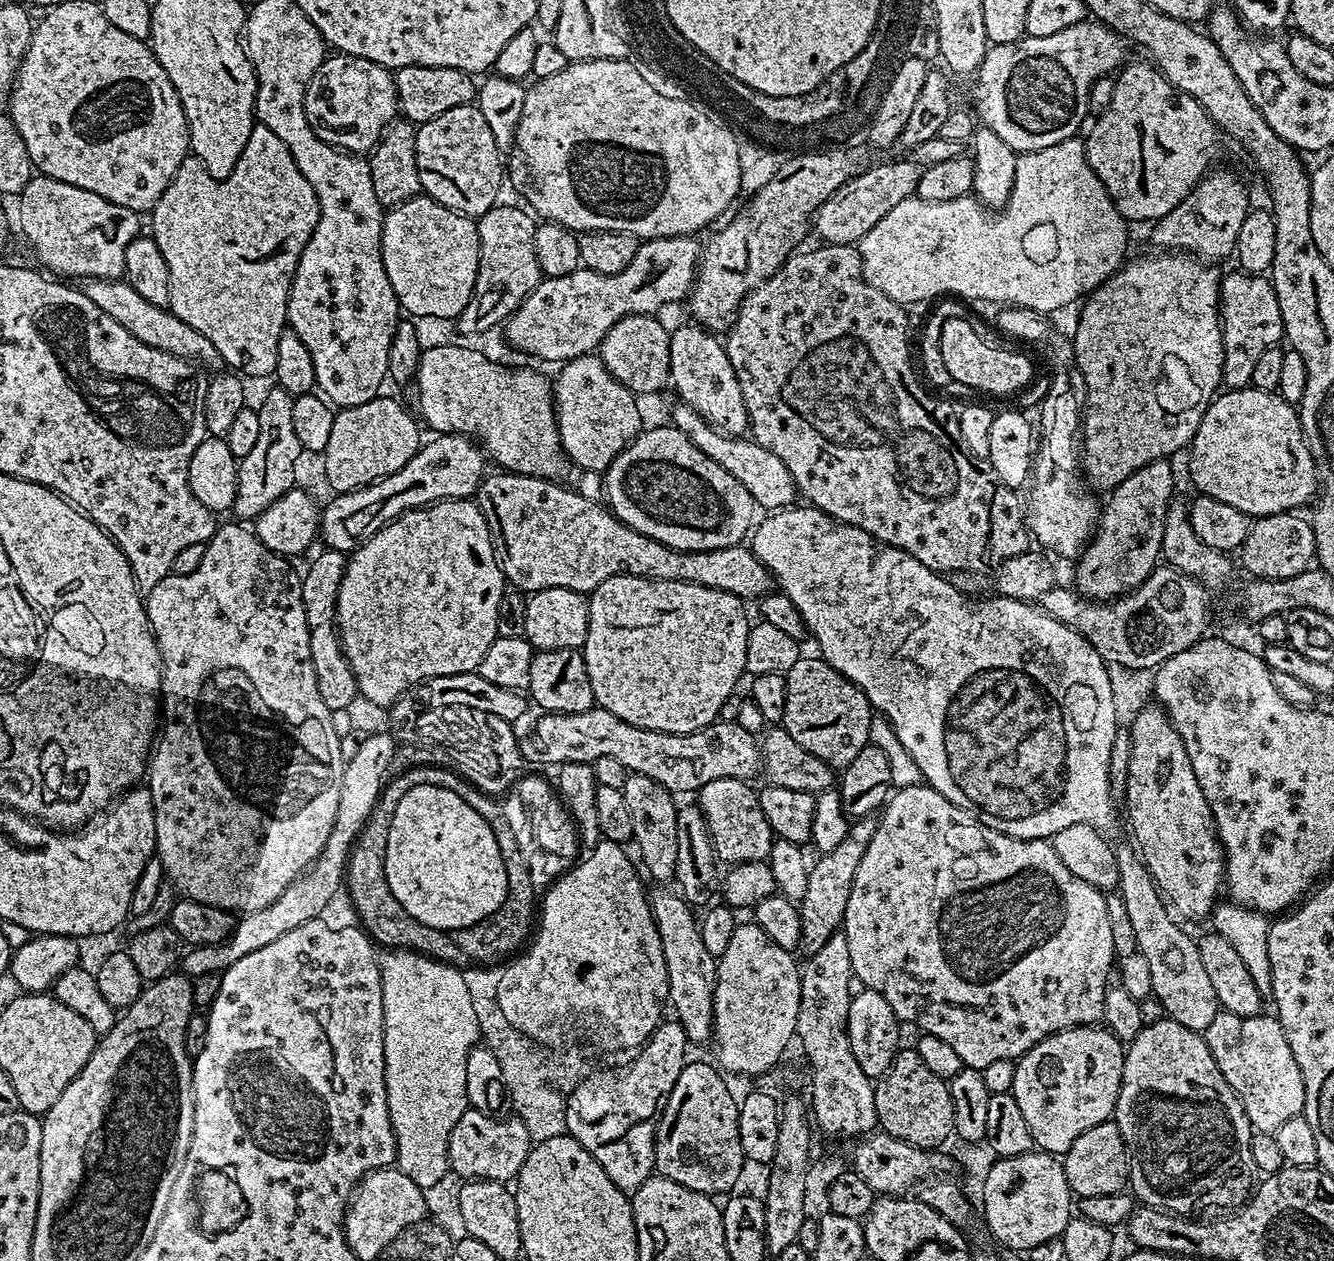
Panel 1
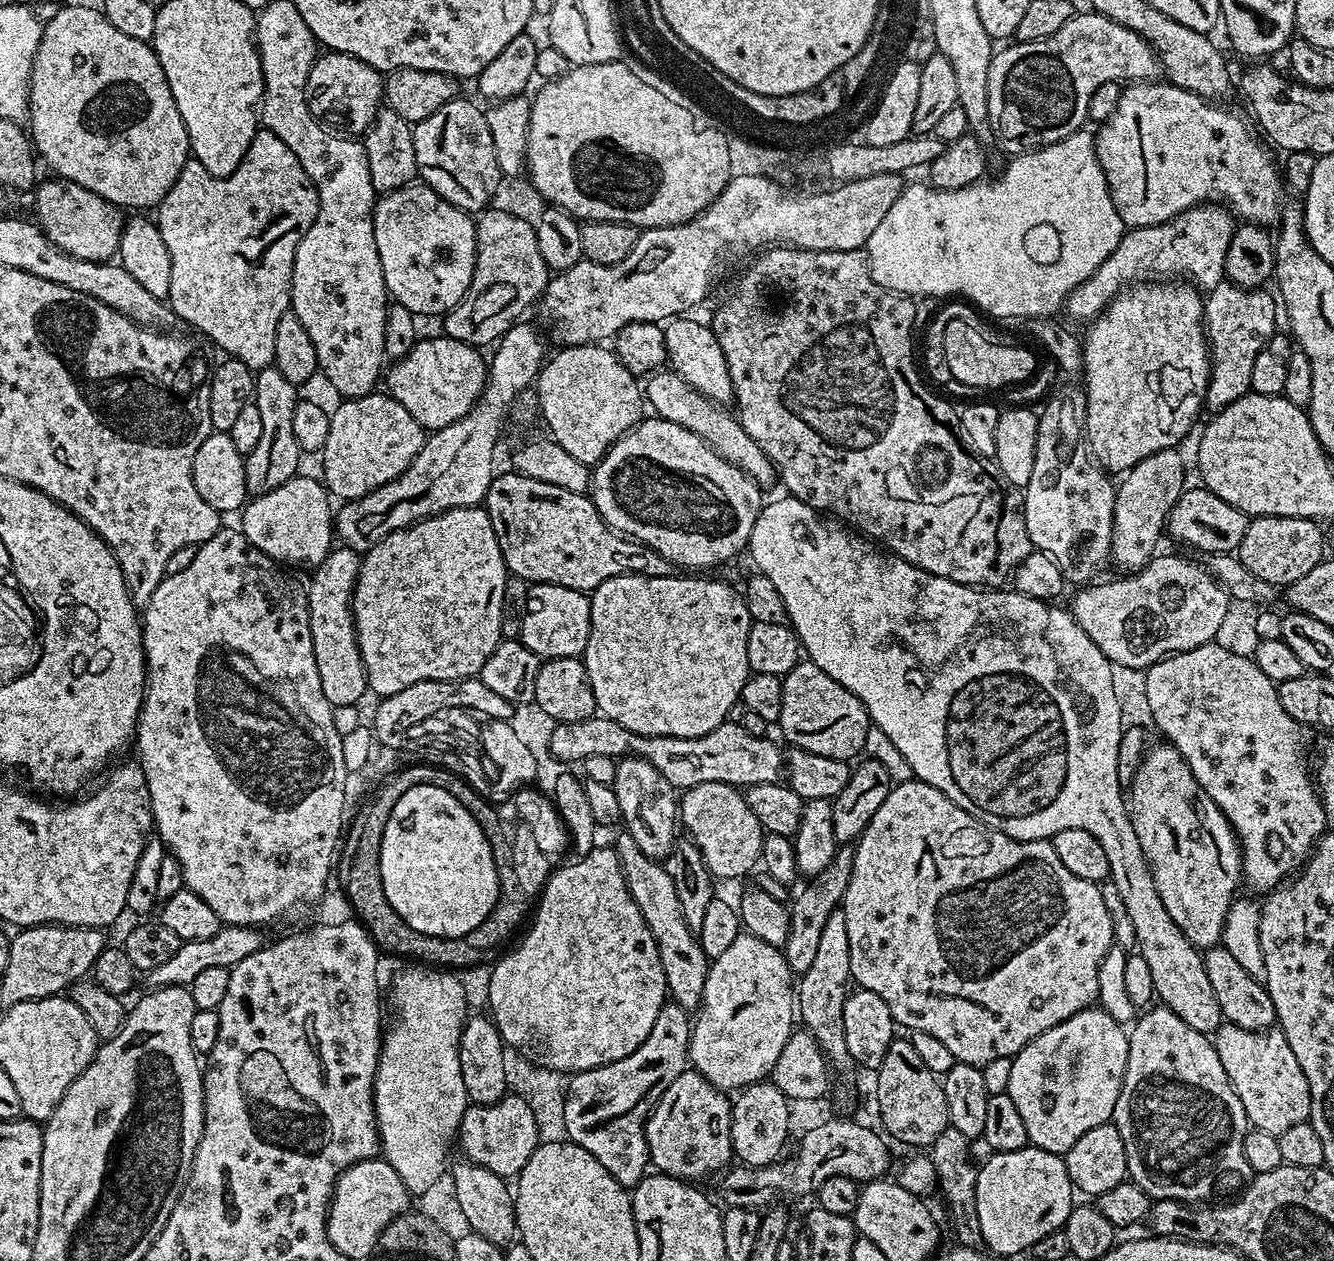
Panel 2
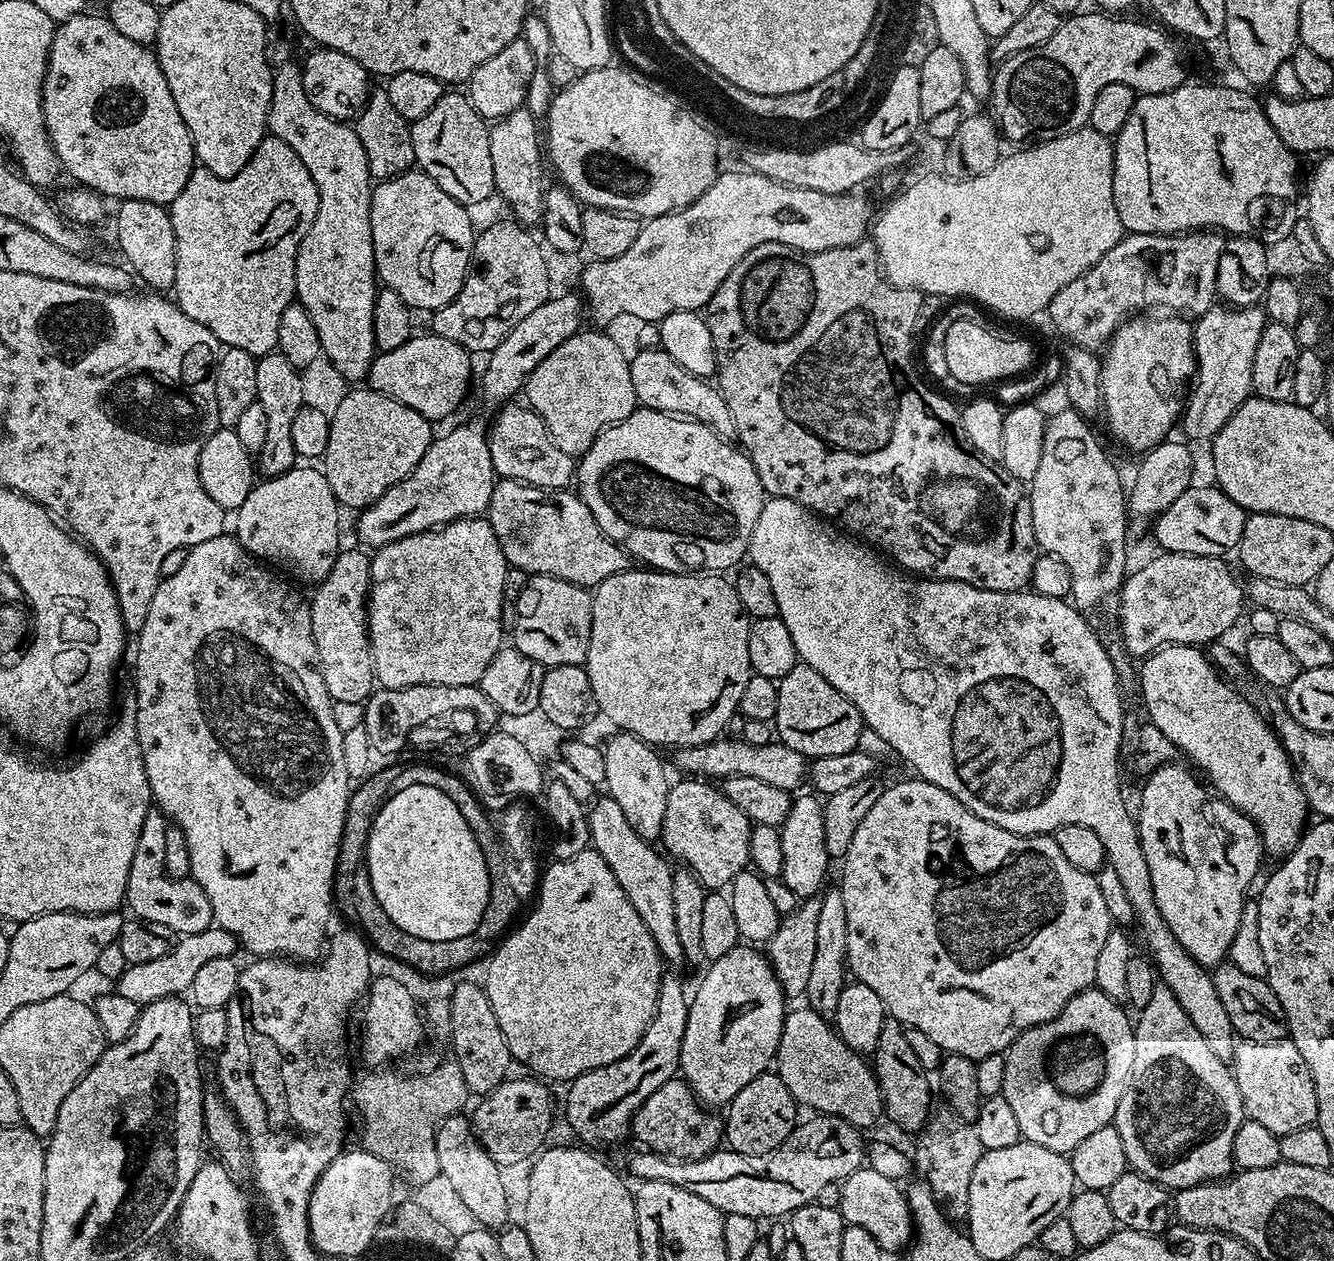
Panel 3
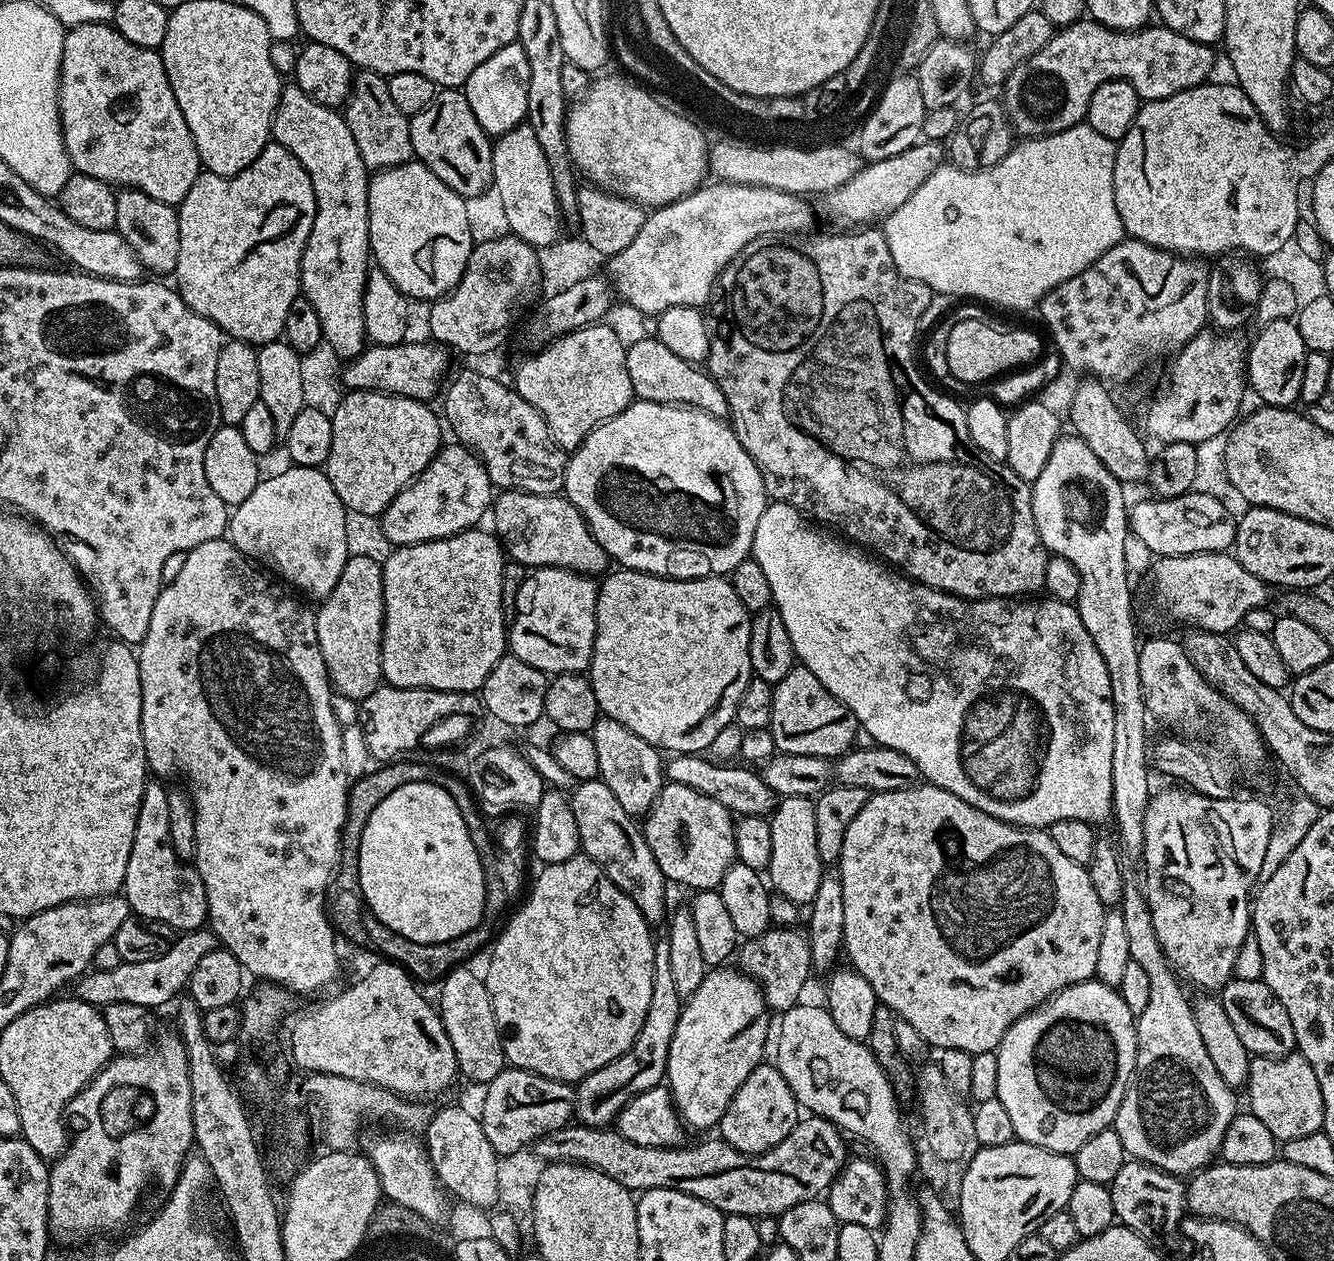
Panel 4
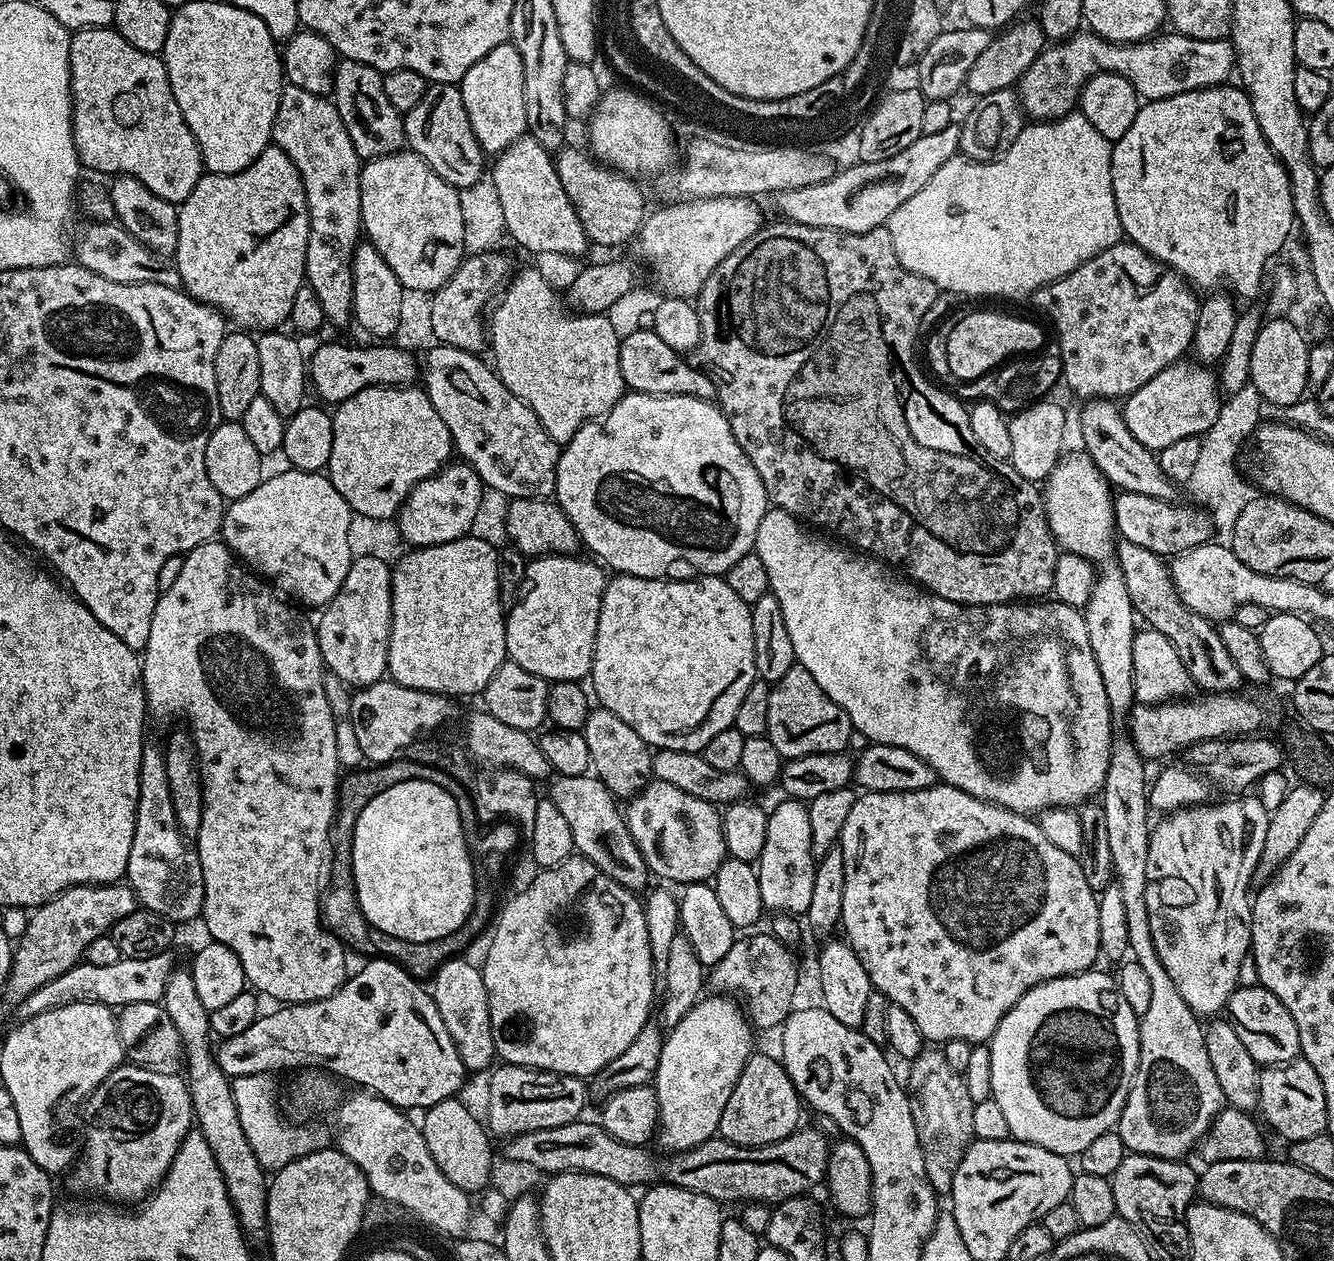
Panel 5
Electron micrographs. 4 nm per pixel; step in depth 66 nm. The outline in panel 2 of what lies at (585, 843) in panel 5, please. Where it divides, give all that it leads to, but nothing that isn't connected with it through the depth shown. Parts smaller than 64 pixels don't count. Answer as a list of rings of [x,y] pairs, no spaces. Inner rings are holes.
[[[626,831],[619,833],[614,847],[626,878],[626,886],[646,922],[646,926],[654,934],[654,942],[658,946],[658,958],[662,962],[662,974],[666,974],[666,986],[671,1003],[682,1006],[692,1014],[699,1009],[700,999],[706,982],[708,955],[702,950],[697,933],[686,926],[686,917],[682,914],[682,906],[678,902],[678,894],[674,891],[674,878],[670,878],[667,867],[656,860],[646,858],[642,850],[638,850],[634,838]]]

